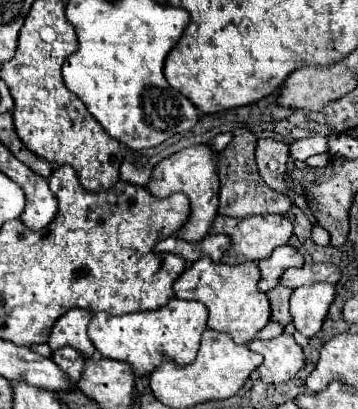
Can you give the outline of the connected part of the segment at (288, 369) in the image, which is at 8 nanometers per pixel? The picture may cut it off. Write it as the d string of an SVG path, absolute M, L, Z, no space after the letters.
M284 333L270 341L254 339L248 347L264 357L264 363L258 367L260 379L264 383L284 383L288 379L294 379L304 365L302 347Z

